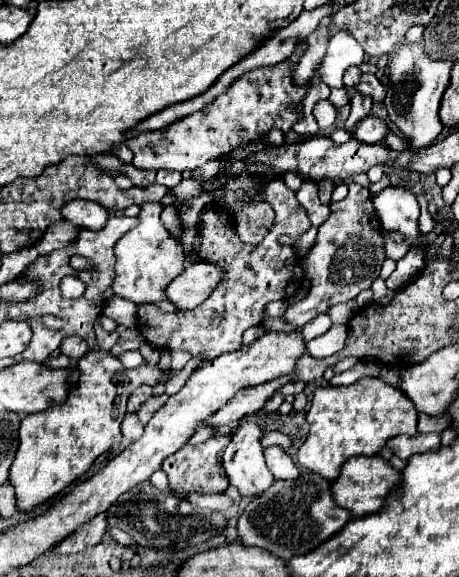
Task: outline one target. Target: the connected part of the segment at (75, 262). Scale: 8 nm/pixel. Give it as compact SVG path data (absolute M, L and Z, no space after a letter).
M71 256L71 268L75 270L75 272L81 272L81 270L95 270L95 264L91 264L91 260L87 260L85 256Z

